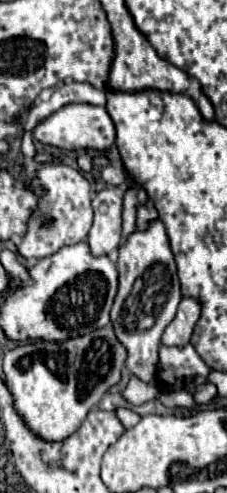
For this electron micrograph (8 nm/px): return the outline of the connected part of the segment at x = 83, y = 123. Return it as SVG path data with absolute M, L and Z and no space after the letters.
M71 103L41 121L33 137L41 141L43 145L53 145L65 151L81 151L81 149L93 149L93 151L107 151L115 145L115 125L107 113L105 107L89 105L89 103Z

